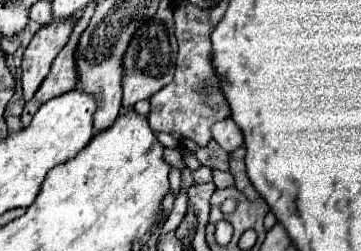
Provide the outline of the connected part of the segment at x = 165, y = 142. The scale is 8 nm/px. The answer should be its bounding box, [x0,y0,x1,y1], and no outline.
[155,132,184,152]

